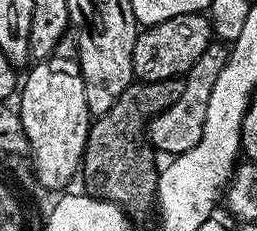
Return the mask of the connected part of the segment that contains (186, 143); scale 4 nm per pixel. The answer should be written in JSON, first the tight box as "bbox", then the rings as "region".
{"bbox":[145,44,228,156],"region":[[[212,44],[201,54],[201,60],[197,60],[197,64],[193,64],[193,68],[183,78],[185,92],[181,92],[177,104],[169,104],[169,108],[165,108],[148,122],[145,134],[150,145],[158,153],[160,150],[161,153],[167,154],[166,156],[184,154],[189,152],[189,148],[198,144],[203,135],[209,92],[213,88],[213,84],[217,84],[217,76],[223,71],[223,67],[228,65],[228,62],[228,47],[223,44]]]}

